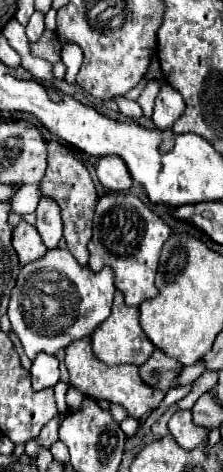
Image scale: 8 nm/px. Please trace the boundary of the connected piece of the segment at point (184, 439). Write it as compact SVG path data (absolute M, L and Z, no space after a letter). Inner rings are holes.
M177 410L169 420L169 432L177 440L179 446L191 450L197 444L207 440L207 428L195 426L191 420L191 410Z

